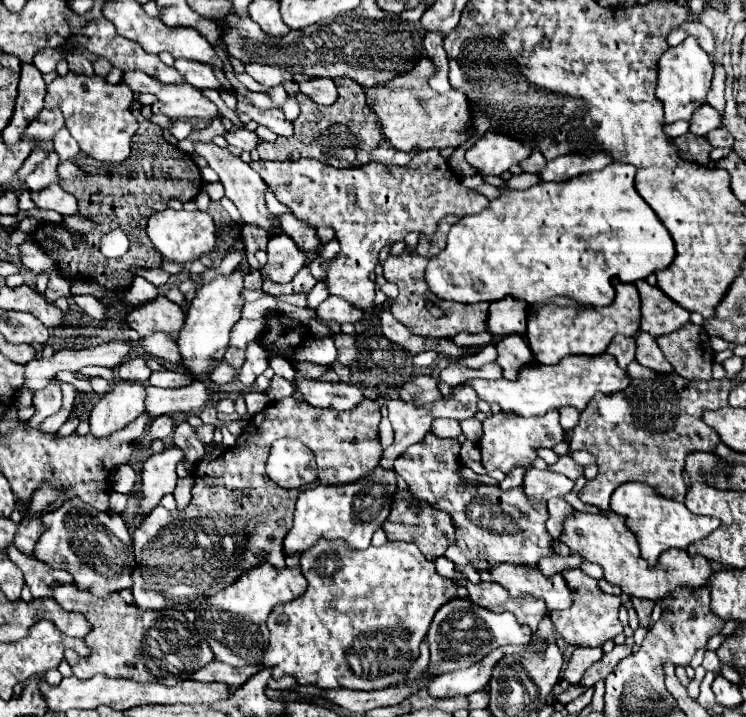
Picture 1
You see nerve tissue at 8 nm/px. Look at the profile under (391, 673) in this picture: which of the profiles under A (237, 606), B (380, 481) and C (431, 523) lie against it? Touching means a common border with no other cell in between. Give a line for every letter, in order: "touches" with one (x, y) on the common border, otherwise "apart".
A: touches (282, 603)
B: touches (339, 539)
C: touches (415, 545)

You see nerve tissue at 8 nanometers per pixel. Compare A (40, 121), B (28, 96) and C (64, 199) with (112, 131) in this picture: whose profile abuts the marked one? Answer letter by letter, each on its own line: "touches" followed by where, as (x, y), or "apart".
A: touches (60, 110)
B: touches (44, 97)
C: apart

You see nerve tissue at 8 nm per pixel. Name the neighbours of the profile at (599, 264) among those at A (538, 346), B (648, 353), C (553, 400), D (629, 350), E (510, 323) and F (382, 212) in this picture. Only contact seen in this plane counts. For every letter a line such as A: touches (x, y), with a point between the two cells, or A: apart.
A: touches (608, 303)
B: apart
C: apart
D: apart
E: touches (514, 296)
F: touches (478, 211)

